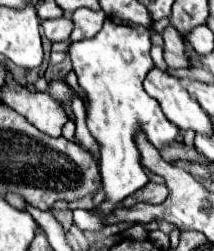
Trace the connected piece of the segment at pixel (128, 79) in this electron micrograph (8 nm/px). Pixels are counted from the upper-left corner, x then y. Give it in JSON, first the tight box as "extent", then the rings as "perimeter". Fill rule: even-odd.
{"extent":[69,17,179,231],"perimeter":[[[107,17],[103,29],[95,37],[77,41],[69,47],[73,71],[77,73],[79,85],[89,99],[87,127],[101,147],[101,177],[103,191],[107,193],[107,201],[99,205],[97,215],[81,211],[83,231],[99,231],[103,227],[101,215],[113,211],[127,195],[135,193],[147,183],[147,175],[139,163],[139,151],[133,141],[135,133],[143,129],[147,133],[147,139],[157,149],[175,143],[175,137],[179,133],[177,127],[169,123],[169,119],[163,115],[159,103],[153,97],[149,97],[143,89],[143,79],[153,67],[149,49],[151,33],[145,27],[111,17]]]}

